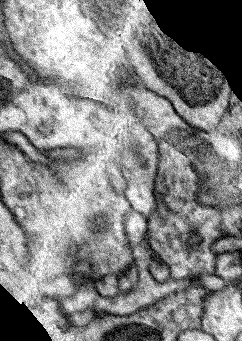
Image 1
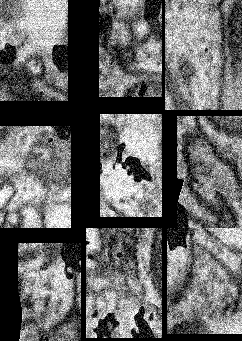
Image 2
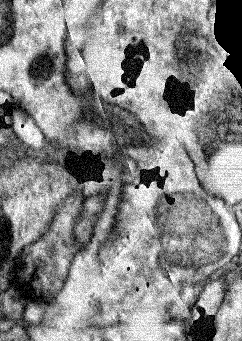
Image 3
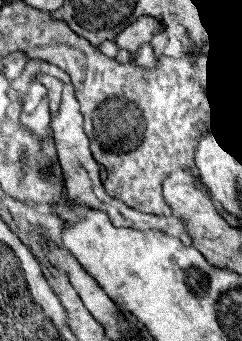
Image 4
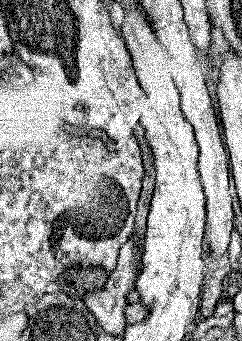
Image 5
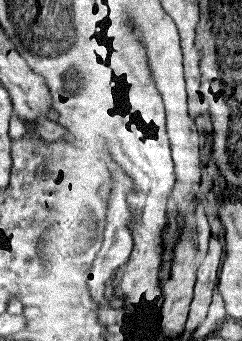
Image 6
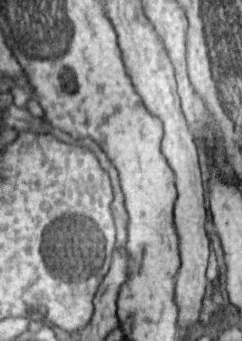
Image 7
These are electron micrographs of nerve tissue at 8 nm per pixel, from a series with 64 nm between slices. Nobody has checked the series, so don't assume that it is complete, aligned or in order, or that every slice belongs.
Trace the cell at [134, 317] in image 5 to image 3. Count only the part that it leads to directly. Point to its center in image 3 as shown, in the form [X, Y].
[170, 336]

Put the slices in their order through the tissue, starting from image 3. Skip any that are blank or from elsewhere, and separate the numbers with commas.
3, 1, 2, 4, 6, 7, 5

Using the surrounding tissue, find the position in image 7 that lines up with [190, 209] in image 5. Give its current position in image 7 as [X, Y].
[167, 252]

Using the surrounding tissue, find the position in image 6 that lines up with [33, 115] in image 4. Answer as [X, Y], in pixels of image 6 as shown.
[140, 276]

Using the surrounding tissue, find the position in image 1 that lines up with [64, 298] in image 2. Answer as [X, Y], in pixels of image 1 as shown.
[5, 221]

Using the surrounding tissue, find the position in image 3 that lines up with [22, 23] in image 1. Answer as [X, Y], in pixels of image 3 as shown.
[104, 30]

